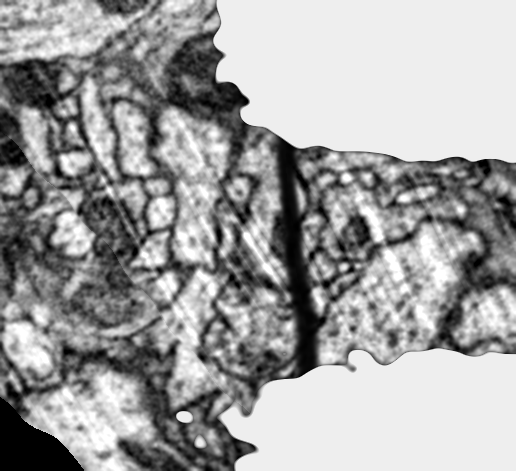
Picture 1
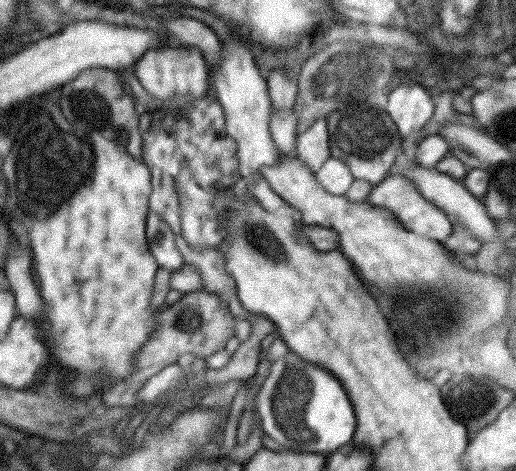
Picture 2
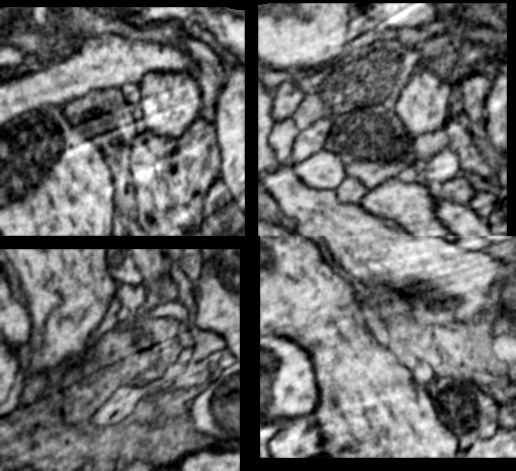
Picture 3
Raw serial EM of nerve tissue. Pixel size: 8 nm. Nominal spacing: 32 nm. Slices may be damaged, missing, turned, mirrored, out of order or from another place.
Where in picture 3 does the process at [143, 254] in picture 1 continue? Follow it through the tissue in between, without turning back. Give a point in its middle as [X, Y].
[310, 141]

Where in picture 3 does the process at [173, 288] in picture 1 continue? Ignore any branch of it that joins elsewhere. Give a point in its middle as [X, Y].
[283, 135]

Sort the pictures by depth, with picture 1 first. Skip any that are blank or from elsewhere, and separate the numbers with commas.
1, 2, 3

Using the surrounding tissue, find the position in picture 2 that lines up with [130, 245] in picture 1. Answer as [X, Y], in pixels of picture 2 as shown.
[336, 135]

